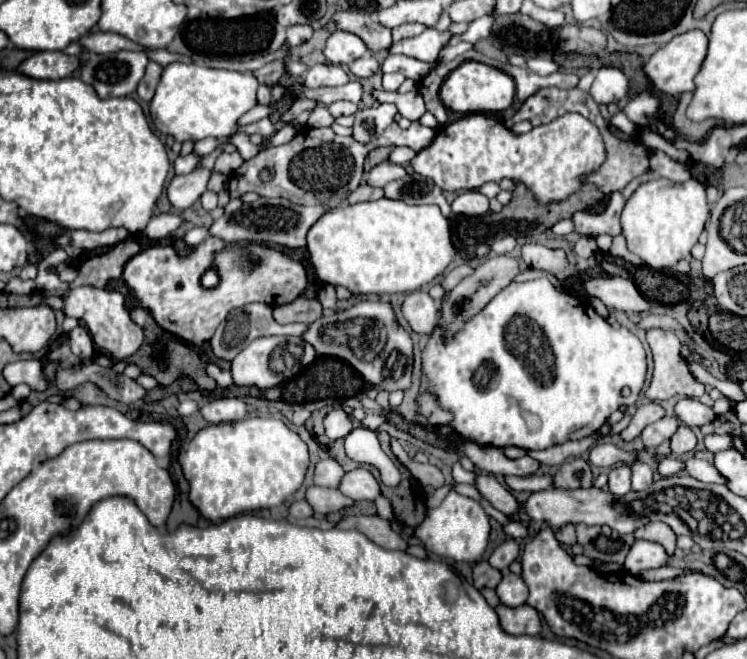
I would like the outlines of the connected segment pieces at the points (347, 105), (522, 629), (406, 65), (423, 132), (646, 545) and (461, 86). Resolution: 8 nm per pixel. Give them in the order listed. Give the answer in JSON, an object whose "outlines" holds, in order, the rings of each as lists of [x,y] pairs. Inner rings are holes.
{"outlines":[[[[333,102],[333,104],[329,104],[327,108],[329,108],[329,112],[331,112],[335,118],[337,118],[337,116],[351,116],[351,114],[357,112],[357,104],[353,104],[353,102]]],[[[499,604],[495,608],[499,620],[501,620],[501,628],[507,634],[529,634],[529,636],[537,636],[541,632],[541,620],[539,620],[539,612],[527,604],[511,608],[505,604]]],[[[387,56],[381,70],[383,72],[401,72],[403,76],[415,80],[415,82],[421,82],[427,72],[433,68],[433,64],[425,64],[421,60],[415,60],[415,58],[409,58],[409,56]]],[[[393,122],[384,136],[388,136],[388,145],[407,146],[415,152],[421,152],[421,148],[427,148],[433,142],[435,134],[437,132],[433,128],[427,128],[421,122],[411,122],[407,129],[401,129],[397,122]]],[[[635,540],[635,544],[629,550],[623,566],[625,566],[627,572],[631,572],[635,576],[641,570],[665,566],[667,560],[669,560],[669,556],[661,548],[661,544],[655,544],[655,542],[649,542],[649,540]]],[[[463,62],[459,68],[455,68],[447,76],[447,80],[441,86],[439,96],[449,110],[459,112],[459,114],[469,114],[469,112],[497,114],[501,110],[507,110],[513,104],[515,84],[507,72],[501,72],[493,66],[487,66],[481,62]]]]}

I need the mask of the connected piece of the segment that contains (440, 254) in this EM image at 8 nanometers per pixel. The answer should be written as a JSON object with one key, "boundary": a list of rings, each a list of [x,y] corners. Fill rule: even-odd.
{"boundary":[[[373,200],[331,208],[313,224],[307,234],[307,252],[319,280],[343,286],[353,294],[395,294],[415,292],[445,272],[455,256],[449,236],[449,220],[437,206],[409,206],[403,200]]]}

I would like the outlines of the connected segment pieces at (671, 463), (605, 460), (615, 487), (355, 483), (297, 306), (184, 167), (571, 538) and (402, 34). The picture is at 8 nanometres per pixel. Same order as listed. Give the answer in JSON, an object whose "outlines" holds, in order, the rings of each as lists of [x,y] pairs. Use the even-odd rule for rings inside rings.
{"outlines":[[[[667,456],[657,468],[657,472],[661,476],[673,476],[673,474],[683,472],[683,470],[685,470],[685,462],[681,458],[675,458],[675,456]]],[[[597,442],[589,450],[589,462],[599,468],[611,468],[617,462],[633,462],[633,454],[617,448],[611,442]]],[[[627,464],[617,466],[609,472],[609,490],[615,496],[623,496],[631,490],[631,468]]],[[[365,468],[345,472],[339,484],[339,492],[353,500],[375,500],[379,496],[379,484]]],[[[299,296],[297,300],[293,300],[293,304],[283,304],[283,306],[273,308],[273,318],[279,324],[289,324],[289,322],[309,324],[309,322],[319,320],[321,316],[323,316],[321,304],[317,300],[305,298],[305,296]]],[[[189,152],[185,156],[177,156],[177,160],[173,162],[175,174],[189,174],[189,172],[197,170],[199,164],[201,164],[201,156],[195,152]]],[[[567,524],[565,528],[559,528],[559,530],[557,530],[557,540],[559,540],[561,544],[573,546],[573,544],[577,542],[577,538],[575,538],[575,526],[573,526],[573,524]]],[[[403,24],[403,26],[397,26],[393,28],[393,40],[401,40],[401,38],[411,38],[411,36],[417,36],[425,30],[423,24]]]]}

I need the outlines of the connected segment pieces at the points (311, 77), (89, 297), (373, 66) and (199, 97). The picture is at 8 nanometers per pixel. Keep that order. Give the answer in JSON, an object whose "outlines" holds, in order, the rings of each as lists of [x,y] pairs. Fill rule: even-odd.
{"outlines":[[[[315,64],[305,74],[305,88],[323,88],[323,86],[343,86],[349,82],[349,76],[343,68],[333,64]]],[[[75,288],[75,290],[69,290],[63,296],[63,300],[65,300],[65,310],[63,310],[65,316],[83,320],[91,330],[91,336],[97,348],[107,352],[113,360],[129,358],[141,346],[141,328],[129,318],[125,296],[121,292],[107,292],[97,288]]],[[[365,54],[363,58],[355,60],[349,64],[349,70],[359,76],[359,78],[369,78],[371,74],[375,74],[379,70],[379,62],[371,56],[371,54]]],[[[197,60],[187,64],[183,62],[173,62],[163,68],[161,80],[157,84],[155,96],[149,104],[149,114],[155,124],[155,128],[163,134],[171,134],[177,142],[185,140],[201,140],[207,136],[227,136],[237,128],[237,120],[241,114],[251,110],[257,104],[255,92],[257,92],[257,80],[249,72],[231,72],[231,70],[211,68],[195,64]]]]}

